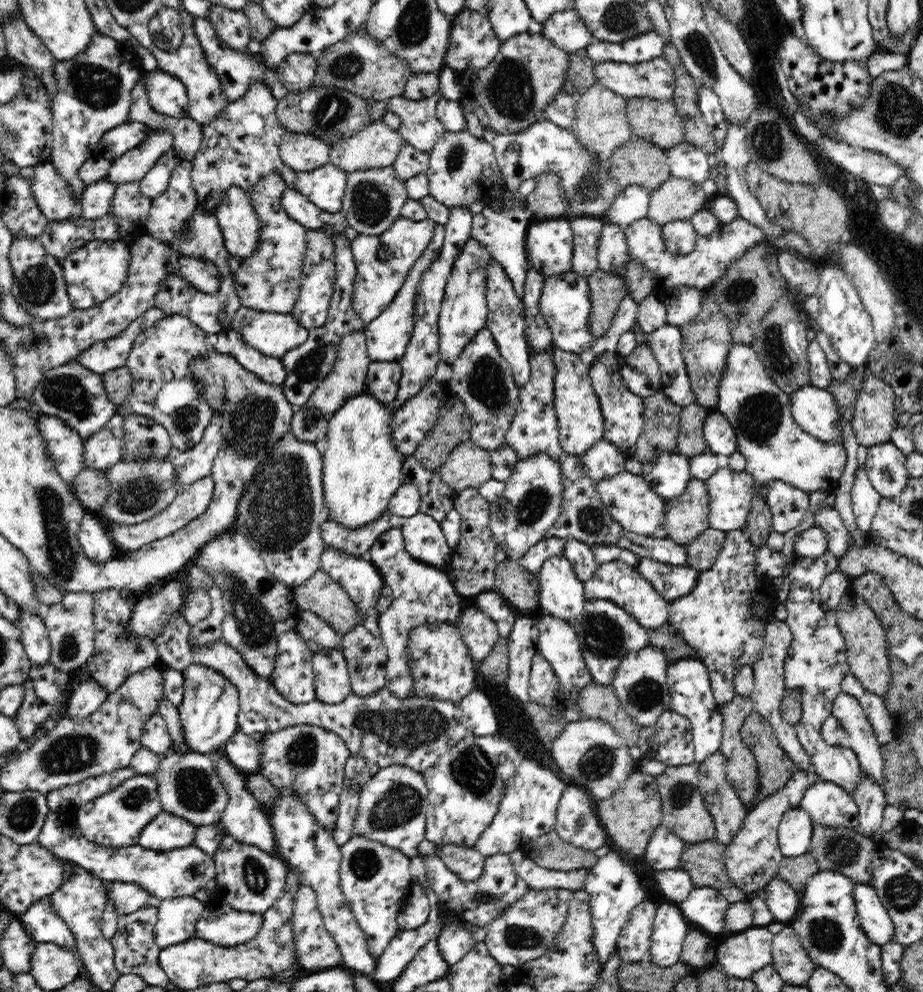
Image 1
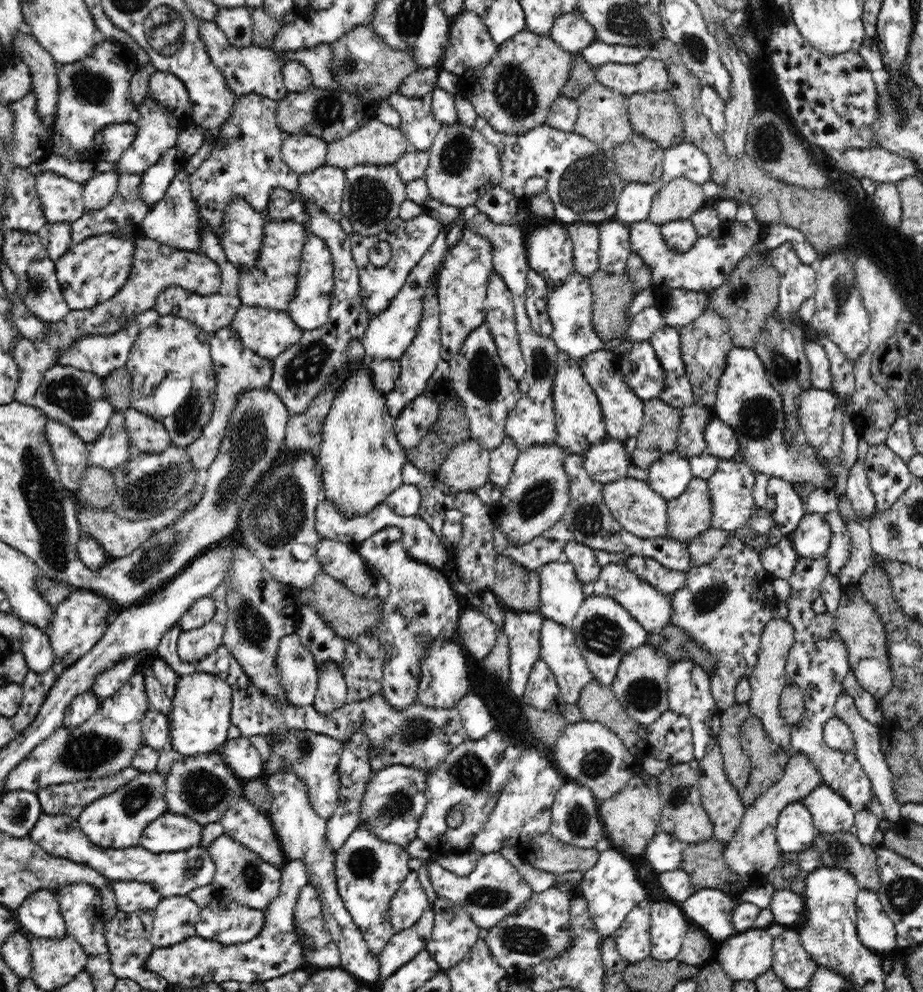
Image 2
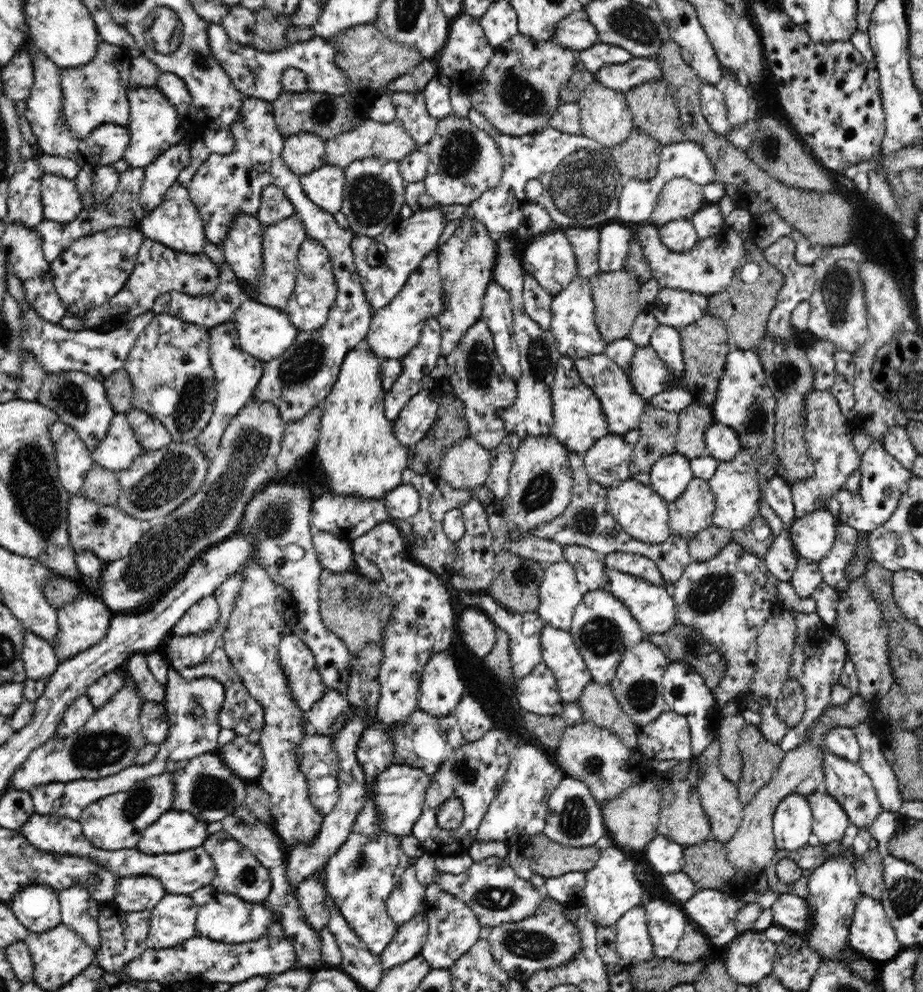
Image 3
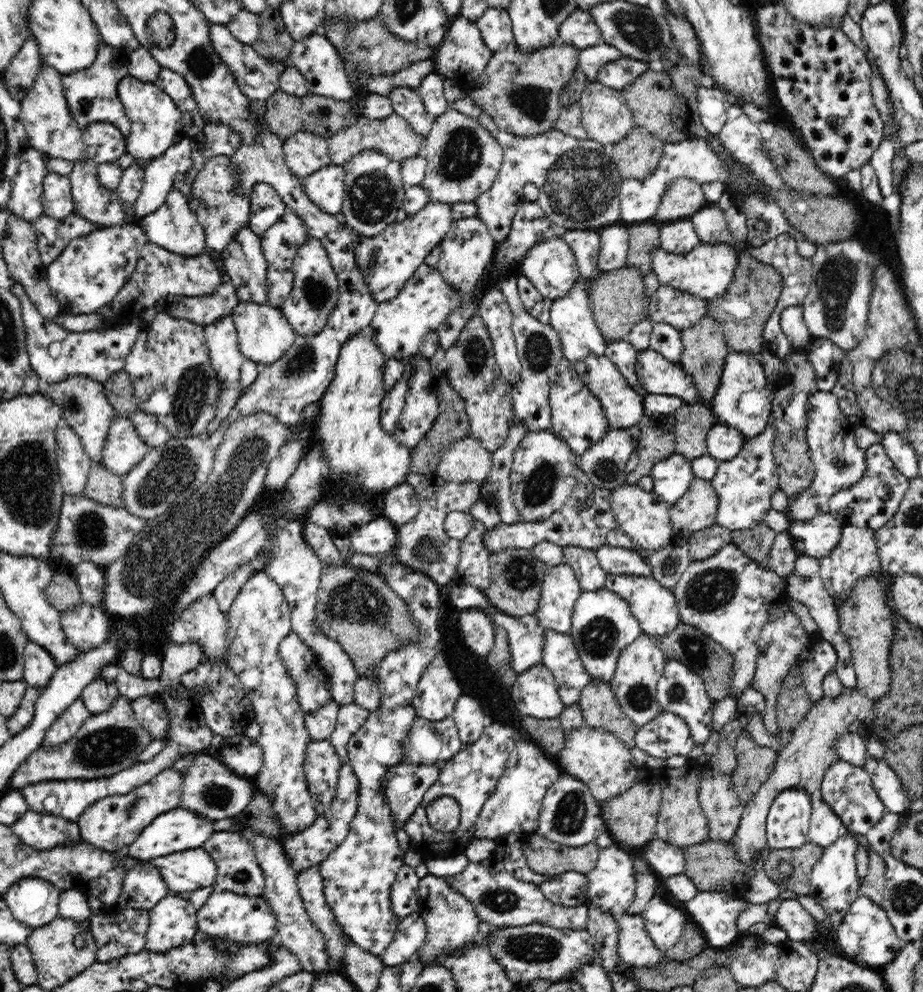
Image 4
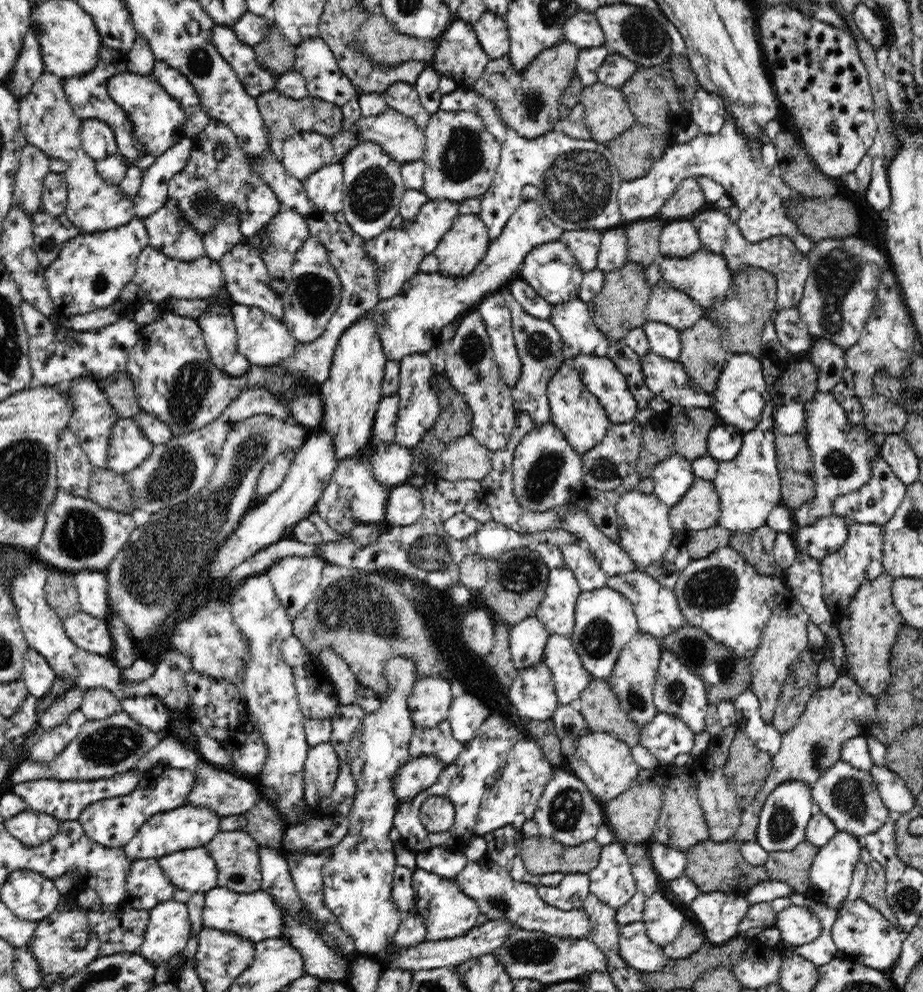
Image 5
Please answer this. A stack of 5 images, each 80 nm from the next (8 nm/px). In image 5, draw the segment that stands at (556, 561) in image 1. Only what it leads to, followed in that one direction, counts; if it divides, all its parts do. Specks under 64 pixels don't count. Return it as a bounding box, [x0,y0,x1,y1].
[535,567,581,637]

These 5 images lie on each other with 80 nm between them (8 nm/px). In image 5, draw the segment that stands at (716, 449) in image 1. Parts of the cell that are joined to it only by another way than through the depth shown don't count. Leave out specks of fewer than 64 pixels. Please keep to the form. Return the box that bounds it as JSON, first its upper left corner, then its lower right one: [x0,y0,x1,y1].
[707,423,743,461]

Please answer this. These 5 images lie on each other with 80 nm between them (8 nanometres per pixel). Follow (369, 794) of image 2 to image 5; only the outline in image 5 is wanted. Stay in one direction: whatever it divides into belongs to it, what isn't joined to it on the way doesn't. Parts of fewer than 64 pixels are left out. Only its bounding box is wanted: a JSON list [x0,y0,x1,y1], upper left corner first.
[393,754,445,802]

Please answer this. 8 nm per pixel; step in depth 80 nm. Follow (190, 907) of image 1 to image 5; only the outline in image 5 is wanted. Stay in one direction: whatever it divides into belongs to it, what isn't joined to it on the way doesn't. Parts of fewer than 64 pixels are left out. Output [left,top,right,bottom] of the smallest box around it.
[138,898,190,969]

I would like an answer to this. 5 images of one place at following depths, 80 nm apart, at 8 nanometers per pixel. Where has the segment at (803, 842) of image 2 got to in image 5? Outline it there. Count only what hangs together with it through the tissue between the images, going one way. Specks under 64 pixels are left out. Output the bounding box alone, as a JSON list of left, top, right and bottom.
[756,780,815,853]

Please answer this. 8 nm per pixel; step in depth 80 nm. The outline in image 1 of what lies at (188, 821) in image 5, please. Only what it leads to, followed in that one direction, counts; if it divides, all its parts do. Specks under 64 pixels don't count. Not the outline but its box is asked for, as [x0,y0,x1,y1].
[139,811,196,851]

